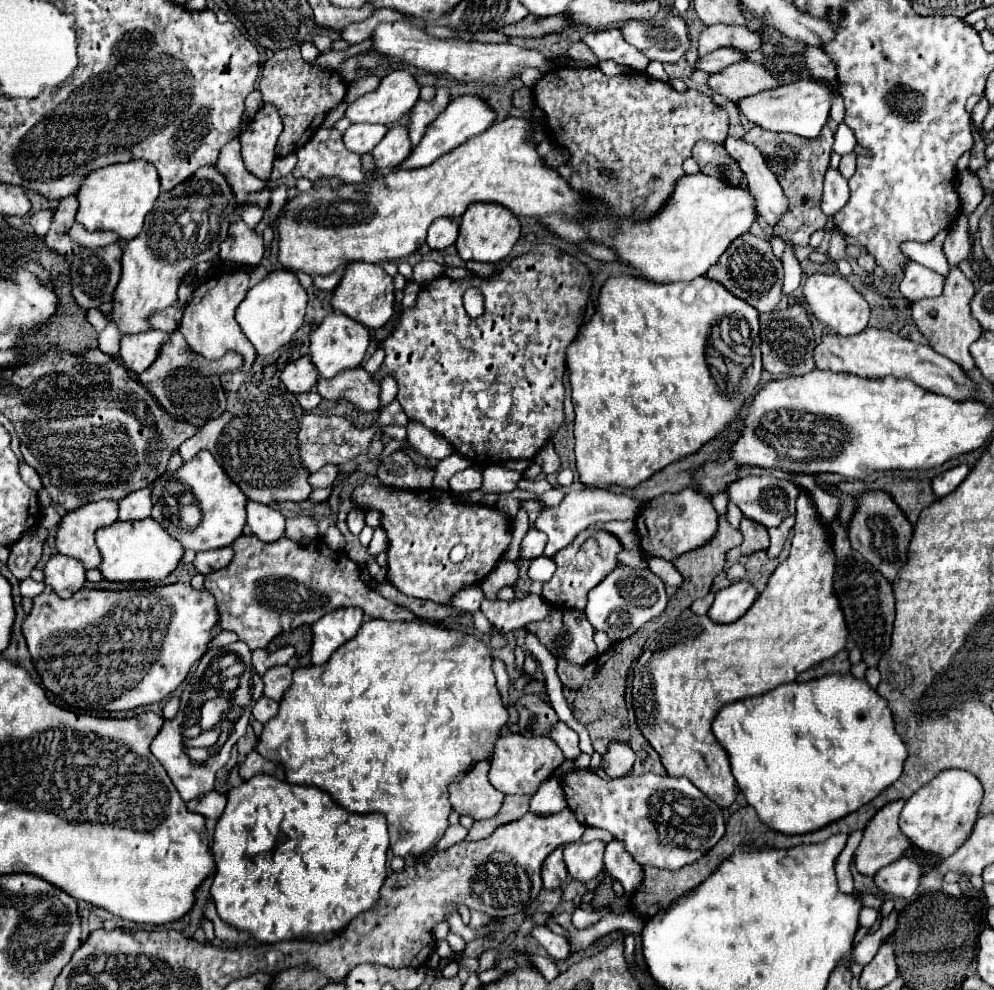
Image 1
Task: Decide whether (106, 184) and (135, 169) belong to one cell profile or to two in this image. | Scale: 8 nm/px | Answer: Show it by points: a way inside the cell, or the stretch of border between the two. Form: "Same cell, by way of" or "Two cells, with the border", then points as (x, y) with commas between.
Same cell, by way of (120, 173)

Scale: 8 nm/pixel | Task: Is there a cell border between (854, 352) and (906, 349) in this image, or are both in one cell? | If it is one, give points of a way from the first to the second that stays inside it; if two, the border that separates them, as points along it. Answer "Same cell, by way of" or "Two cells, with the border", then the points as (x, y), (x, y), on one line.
Same cell, by way of (878, 347)

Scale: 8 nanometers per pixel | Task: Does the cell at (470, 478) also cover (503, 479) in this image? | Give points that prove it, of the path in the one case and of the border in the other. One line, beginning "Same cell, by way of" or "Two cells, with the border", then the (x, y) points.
Two cells, with the border (456, 494), (470, 493), (474, 490), (482, 489), (483, 472)

